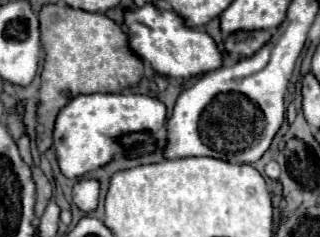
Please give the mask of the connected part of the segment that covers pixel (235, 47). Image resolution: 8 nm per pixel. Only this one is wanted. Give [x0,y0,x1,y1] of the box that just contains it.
[225,31,271,61]

